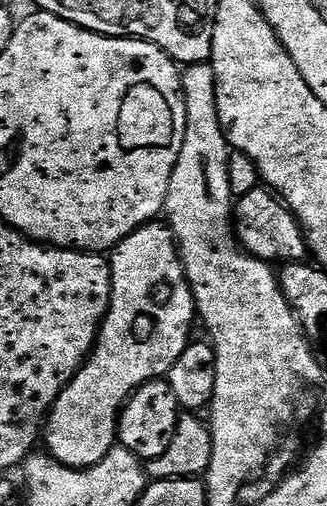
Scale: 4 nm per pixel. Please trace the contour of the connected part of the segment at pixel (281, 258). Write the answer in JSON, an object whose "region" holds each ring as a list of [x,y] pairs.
{"region":[[[266,187],[249,191],[249,195],[240,197],[234,202],[233,228],[235,238],[239,240],[243,250],[259,261],[299,263],[308,256],[307,240],[303,237],[303,229],[298,219],[292,215],[282,200]]]}

